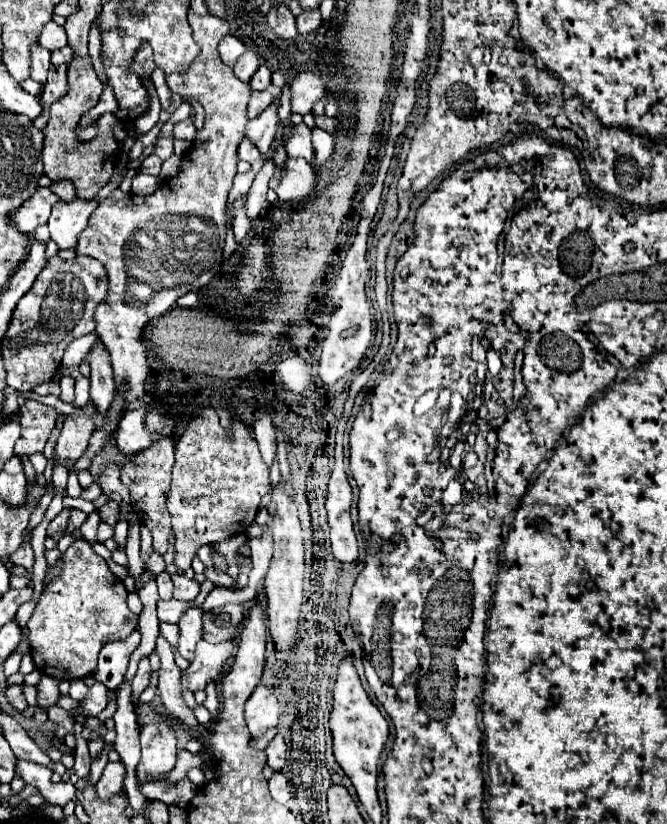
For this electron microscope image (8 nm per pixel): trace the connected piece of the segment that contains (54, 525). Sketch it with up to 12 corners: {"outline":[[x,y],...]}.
{"outline":[[64,508],[49,524],[50,531],[65,531],[71,508]]}

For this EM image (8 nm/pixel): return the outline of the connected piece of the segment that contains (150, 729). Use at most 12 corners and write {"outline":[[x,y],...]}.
{"outline":[[168,723],[140,731],[138,779],[158,779],[176,763]]}

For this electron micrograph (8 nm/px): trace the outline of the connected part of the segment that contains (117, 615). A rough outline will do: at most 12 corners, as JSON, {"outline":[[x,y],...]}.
{"outline":[[76,539],[26,627],[36,669],[92,675],[138,617]]}

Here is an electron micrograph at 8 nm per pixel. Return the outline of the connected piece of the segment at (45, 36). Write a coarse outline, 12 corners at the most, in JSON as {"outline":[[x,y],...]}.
{"outline":[[46,23],[38,43],[48,51],[66,45],[64,27]]}

